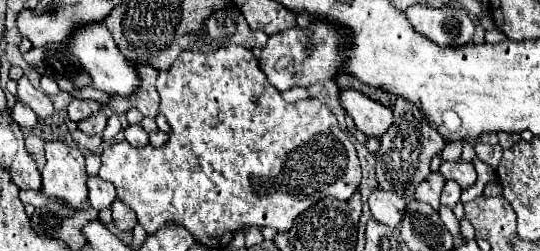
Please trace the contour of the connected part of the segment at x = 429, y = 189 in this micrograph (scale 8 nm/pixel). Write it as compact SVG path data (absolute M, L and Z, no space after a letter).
M431 175L427 179L423 179L423 183L419 183L417 191L415 191L415 199L429 203L435 211L439 209L439 201L437 201L437 181L435 177L431 179Z

